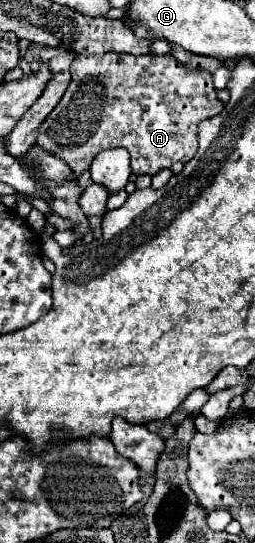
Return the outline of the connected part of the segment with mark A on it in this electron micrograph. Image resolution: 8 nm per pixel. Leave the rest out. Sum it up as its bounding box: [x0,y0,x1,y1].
[37,53,225,177]

